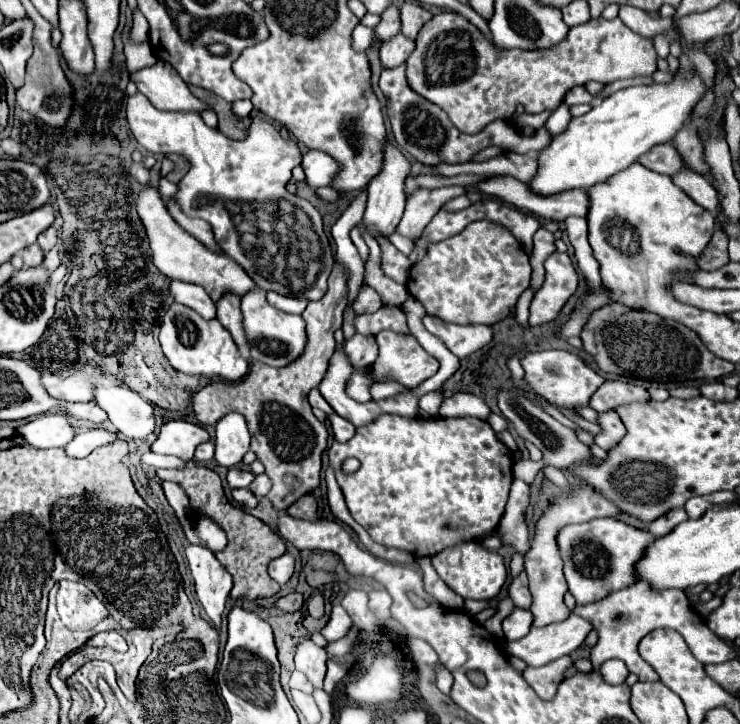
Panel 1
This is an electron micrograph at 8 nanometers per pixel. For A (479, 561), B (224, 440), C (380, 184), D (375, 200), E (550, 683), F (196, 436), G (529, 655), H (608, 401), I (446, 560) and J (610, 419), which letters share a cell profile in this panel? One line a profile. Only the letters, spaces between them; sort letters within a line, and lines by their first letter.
A I
B
C D
E
F
G
H
J

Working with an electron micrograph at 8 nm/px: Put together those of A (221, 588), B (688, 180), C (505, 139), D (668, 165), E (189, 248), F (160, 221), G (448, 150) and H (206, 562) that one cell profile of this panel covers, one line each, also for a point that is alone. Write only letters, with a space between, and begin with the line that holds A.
A H
B
C G
D
E F

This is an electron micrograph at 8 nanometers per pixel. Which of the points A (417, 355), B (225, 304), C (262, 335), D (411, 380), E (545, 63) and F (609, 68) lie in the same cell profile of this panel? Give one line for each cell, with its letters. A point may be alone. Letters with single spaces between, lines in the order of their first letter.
A D
B
C
E F

